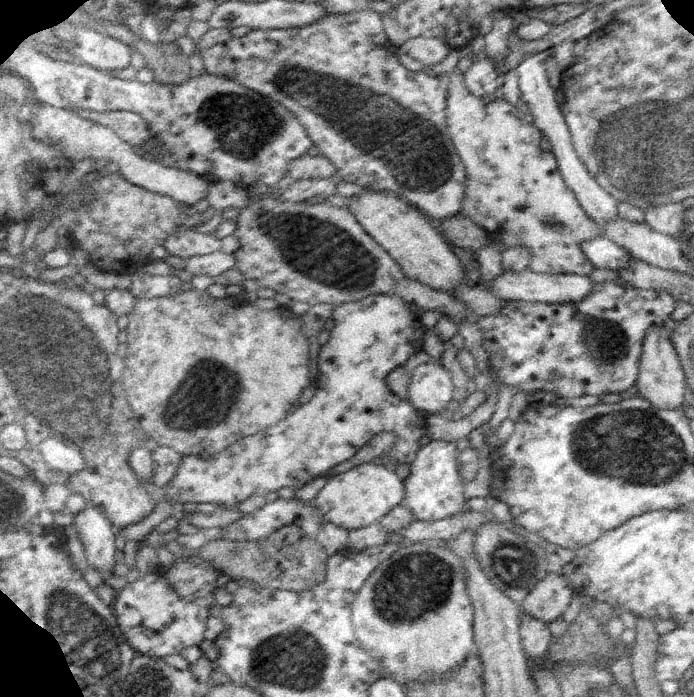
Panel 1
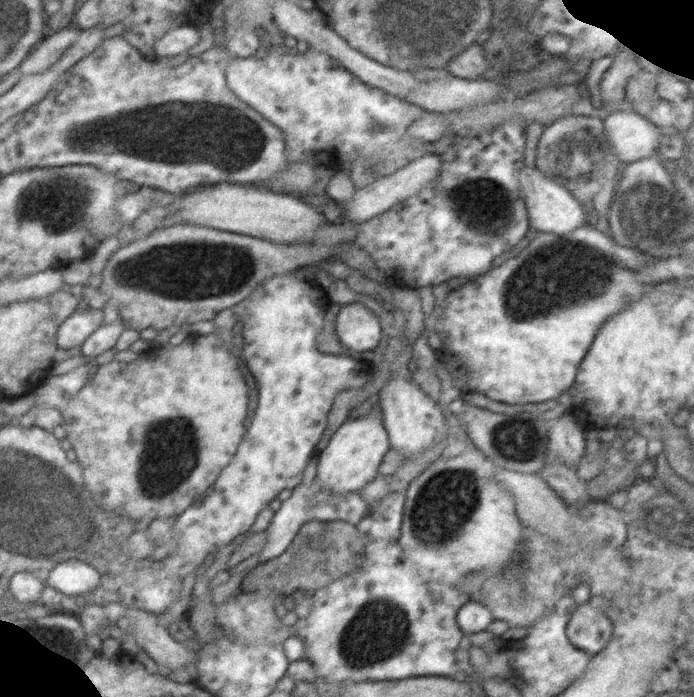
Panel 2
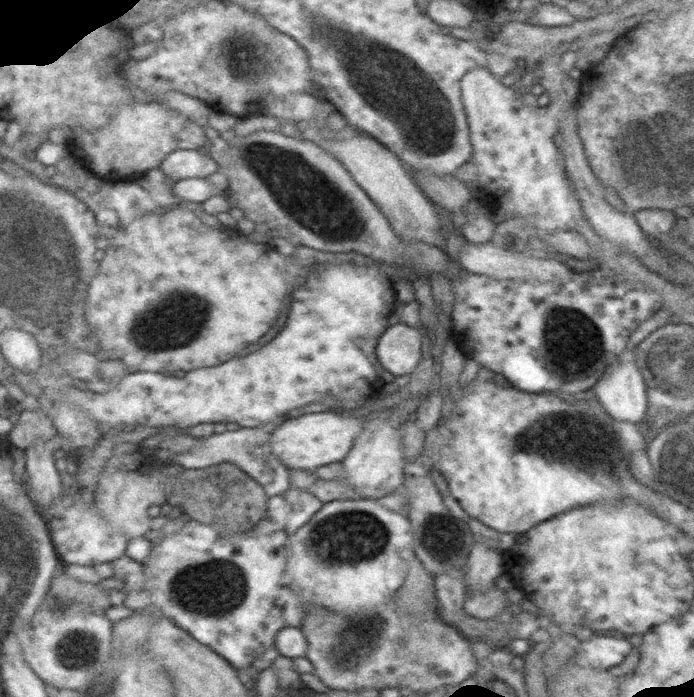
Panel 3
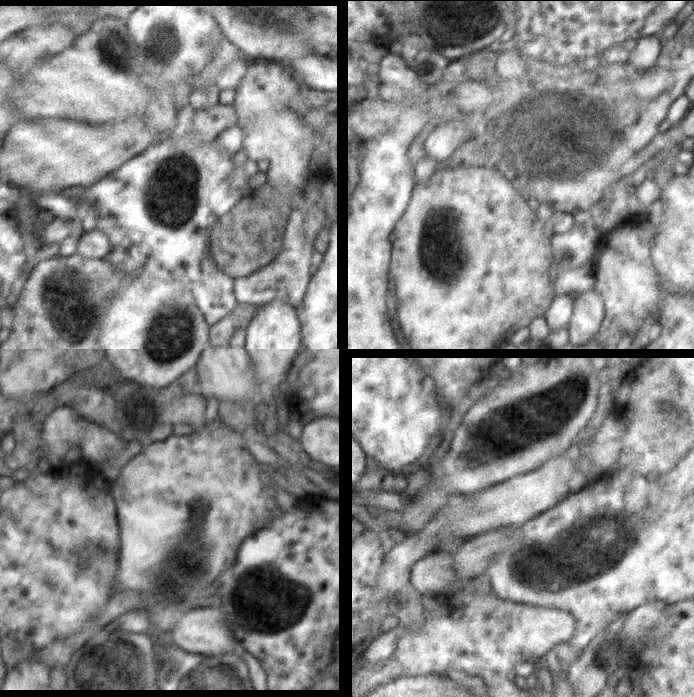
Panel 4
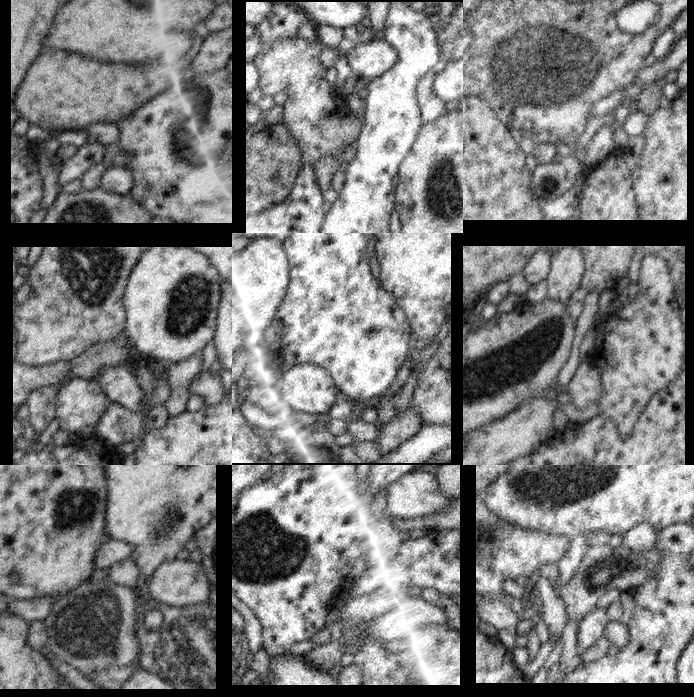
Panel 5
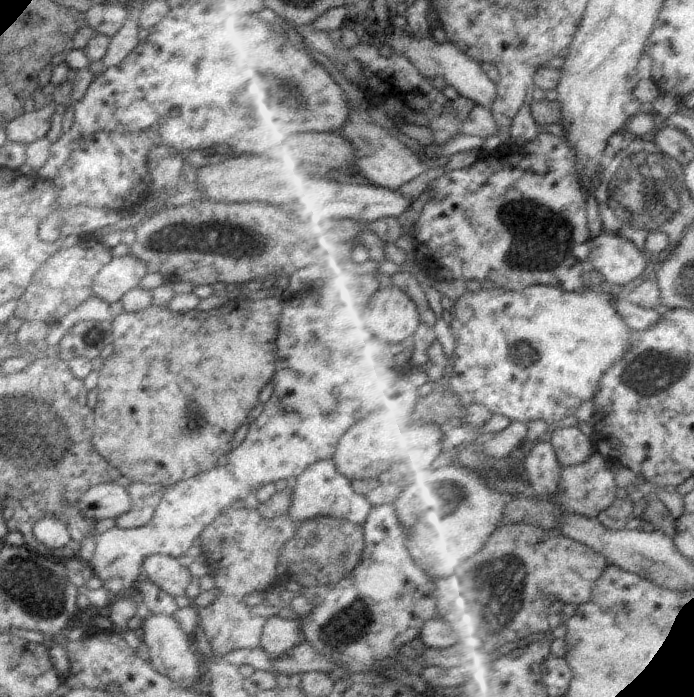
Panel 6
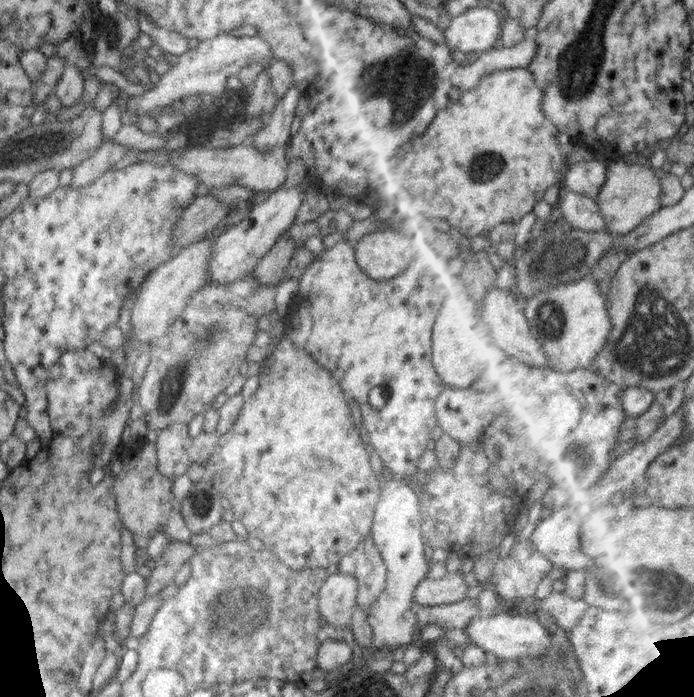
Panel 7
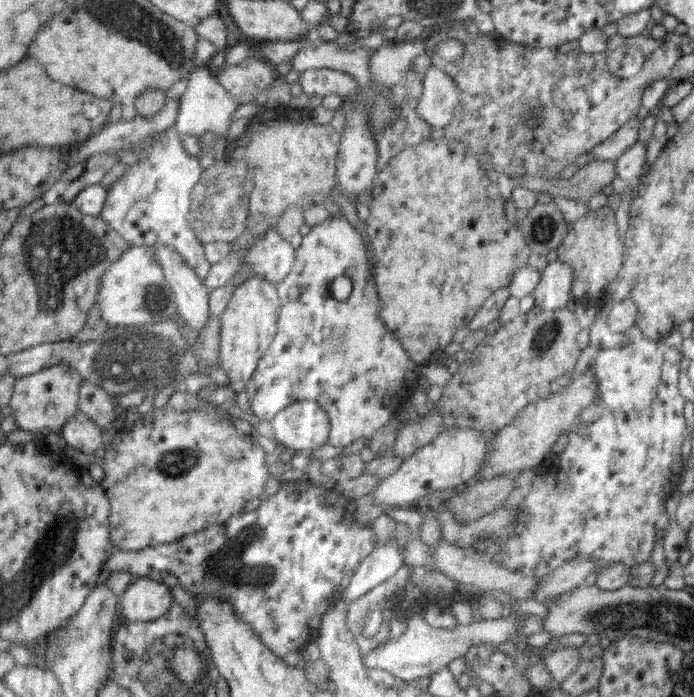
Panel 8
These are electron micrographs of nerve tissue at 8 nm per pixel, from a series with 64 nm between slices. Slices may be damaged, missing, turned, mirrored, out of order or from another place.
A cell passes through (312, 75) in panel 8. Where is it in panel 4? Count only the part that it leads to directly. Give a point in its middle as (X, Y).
(370, 118)

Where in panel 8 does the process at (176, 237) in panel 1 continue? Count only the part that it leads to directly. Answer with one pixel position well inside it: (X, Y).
(553, 292)

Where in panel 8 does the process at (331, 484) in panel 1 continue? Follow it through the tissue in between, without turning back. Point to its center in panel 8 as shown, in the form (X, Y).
(248, 326)

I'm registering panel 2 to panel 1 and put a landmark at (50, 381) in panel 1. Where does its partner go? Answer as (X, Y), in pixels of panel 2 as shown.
(26, 520)

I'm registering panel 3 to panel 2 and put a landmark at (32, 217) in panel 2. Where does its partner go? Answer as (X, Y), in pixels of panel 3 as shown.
(226, 51)

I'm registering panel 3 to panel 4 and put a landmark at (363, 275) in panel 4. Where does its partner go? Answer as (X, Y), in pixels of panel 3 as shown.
(227, 387)

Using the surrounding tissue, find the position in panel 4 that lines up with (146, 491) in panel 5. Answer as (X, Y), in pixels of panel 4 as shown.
(161, 538)

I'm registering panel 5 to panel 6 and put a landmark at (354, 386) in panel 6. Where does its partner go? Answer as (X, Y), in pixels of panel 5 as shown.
(310, 315)

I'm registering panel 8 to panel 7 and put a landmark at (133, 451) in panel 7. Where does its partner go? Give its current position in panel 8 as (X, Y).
(593, 299)

